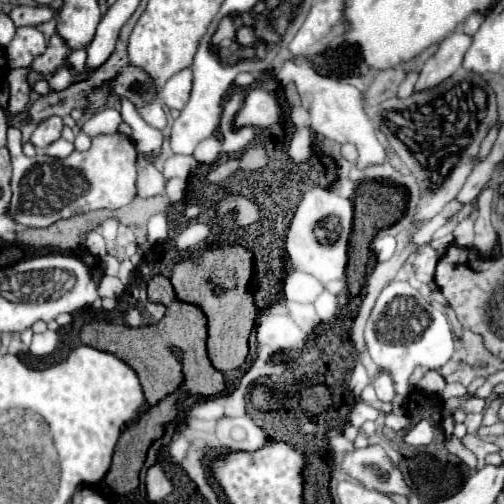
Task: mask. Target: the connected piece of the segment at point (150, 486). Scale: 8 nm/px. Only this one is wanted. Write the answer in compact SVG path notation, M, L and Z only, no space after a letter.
M166 450L160 454L158 462L152 464L146 472L146 490L148 490L148 502L160 502L164 500L170 492L172 492L172 484L166 478L164 470L162 470L162 462L166 458Z

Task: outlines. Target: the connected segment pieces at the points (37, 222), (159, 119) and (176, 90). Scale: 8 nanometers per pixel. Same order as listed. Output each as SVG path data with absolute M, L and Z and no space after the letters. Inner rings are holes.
M8 128L8 150L12 156L12 200L8 206L8 216L26 228L48 228L62 218L72 218L76 214L92 210L118 210L126 206L136 196L136 150L128 136L116 132L110 136L96 136L90 150L72 152L68 158L58 160L50 156L24 156L20 150L20 128Z
M154 100L154 104L150 104L150 106L146 106L146 108L140 108L138 114L140 114L150 126L154 126L154 128L158 128L158 130L164 130L164 128L166 128L166 114L164 114L164 110L162 110L160 100Z
M184 68L164 84L160 100L170 110L182 110L186 106L186 100L190 98L190 88L192 88L192 70Z

